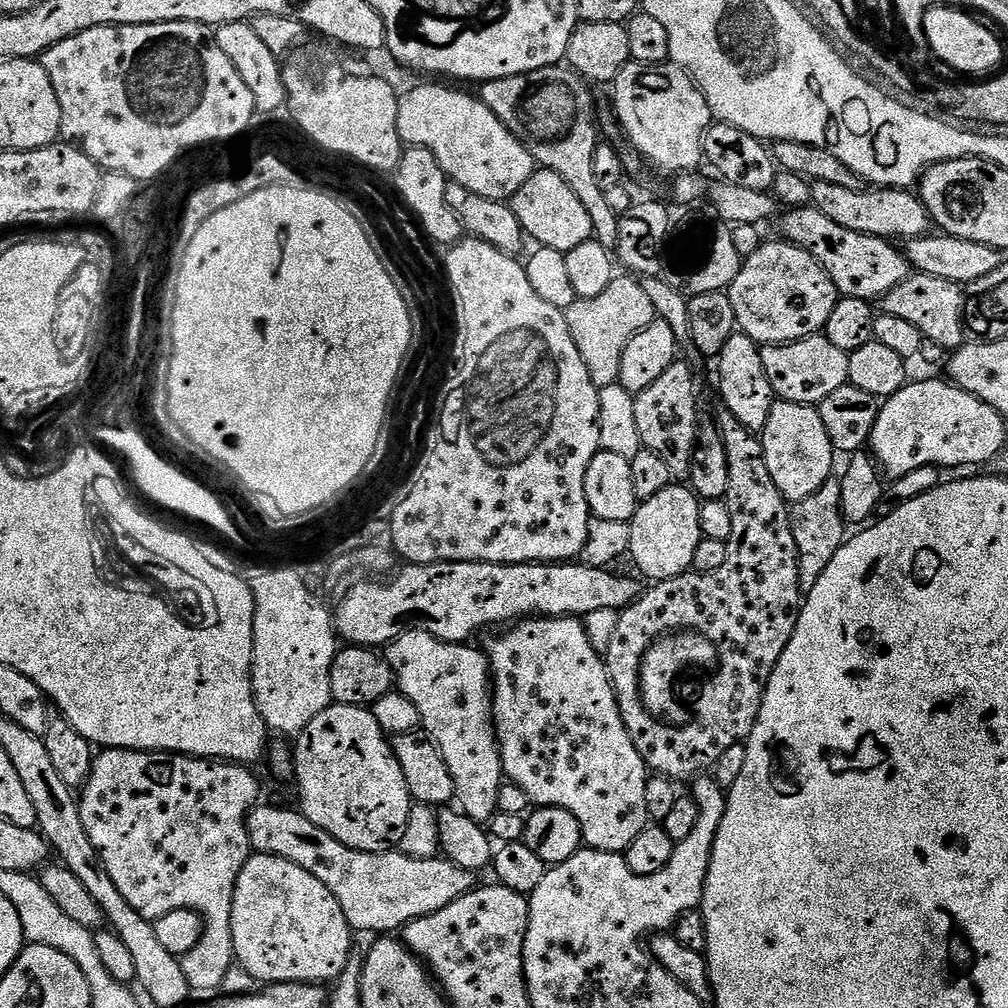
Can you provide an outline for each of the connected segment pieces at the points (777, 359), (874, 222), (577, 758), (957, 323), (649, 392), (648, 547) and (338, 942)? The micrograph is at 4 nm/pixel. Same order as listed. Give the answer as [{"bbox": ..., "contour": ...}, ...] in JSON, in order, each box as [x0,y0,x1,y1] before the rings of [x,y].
[{"bbox":[760,334,848,406],"contour":[[[822,334],[795,340],[793,344],[765,344],[761,347],[760,357],[766,378],[770,378],[773,393],[780,400],[818,406],[830,398],[834,390],[848,383],[848,353],[838,350],[838,346]]]},{"bbox":[812,182,933,242],"contour":[[[830,182],[812,184],[812,204],[826,218],[854,230],[858,234],[870,234],[889,242],[912,240],[915,236],[929,235],[933,227],[932,217],[915,191],[903,188],[885,188],[868,190],[846,190],[846,186],[833,186]]]},{"bbox":[486,616,650,853],"contour":[[[545,616],[543,618],[525,618],[513,623],[501,636],[496,636],[486,647],[488,667],[492,673],[492,722],[496,726],[496,741],[500,743],[500,757],[504,767],[504,775],[509,781],[522,790],[526,790],[529,801],[542,808],[561,808],[570,810],[574,818],[582,826],[584,844],[598,851],[625,853],[630,842],[642,834],[650,821],[646,810],[646,782],[650,775],[643,758],[638,754],[626,726],[622,722],[620,707],[616,701],[616,691],[612,688],[612,680],[608,677],[608,665],[605,657],[594,650],[590,638],[584,632],[583,619],[570,616]]]},{"bbox":[882,274,966,350],"contour":[[[909,274],[903,282],[894,286],[894,290],[883,296],[882,312],[894,314],[894,318],[902,318],[918,326],[925,340],[938,342],[938,346],[942,346],[945,350],[955,350],[966,340],[964,298],[965,293],[959,284],[933,276]]]},{"bbox":[634,362,696,481],"contour":[[[677,362],[654,382],[654,386],[646,386],[646,390],[635,393],[634,417],[638,426],[638,438],[647,451],[658,454],[666,466],[670,466],[670,474],[677,481],[688,479],[688,471],[692,469],[692,449],[696,447],[696,380],[692,372],[683,362]]]},{"bbox":[628,482,702,581],"contour":[[[673,482],[637,507],[630,521],[632,529],[628,550],[630,560],[636,563],[637,570],[641,572],[639,575],[645,581],[673,580],[691,569],[694,550],[698,550],[702,539],[700,506],[701,501],[691,487]]]},{"bbox":[232,854,354,985],"contour":[[[259,854],[249,856],[246,866],[242,866],[242,874],[238,874],[232,907],[232,933],[236,964],[265,985],[282,982],[331,985],[344,973],[354,947],[354,933],[346,922],[346,914],[342,914],[342,906],[338,906],[338,898],[334,898],[314,874],[306,874],[302,866],[286,862],[286,858]]]}]

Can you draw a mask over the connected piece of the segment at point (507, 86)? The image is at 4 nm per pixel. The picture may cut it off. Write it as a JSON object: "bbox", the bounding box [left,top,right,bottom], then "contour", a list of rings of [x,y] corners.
{"bbox":[479,66,621,253],"contour":[[[553,66],[510,78],[485,80],[479,88],[481,102],[524,143],[537,165],[558,174],[558,178],[563,178],[566,186],[578,194],[582,206],[586,206],[586,214],[590,214],[593,237],[602,242],[606,250],[615,253],[621,213],[615,212],[606,202],[606,192],[594,179],[594,150],[598,137],[596,104],[592,101],[593,89],[589,81],[567,66]]]}

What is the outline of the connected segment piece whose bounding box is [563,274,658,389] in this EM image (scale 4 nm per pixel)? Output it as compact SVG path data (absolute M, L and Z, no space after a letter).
M628 274L617 275L598 298L577 299L563 313L566 326L570 326L570 338L574 338L574 346L578 346L578 354L582 354L586 370L590 370L590 382L598 389L620 383L622 354L630 346L630 338L658 319L654 302L642 290L640 280Z

